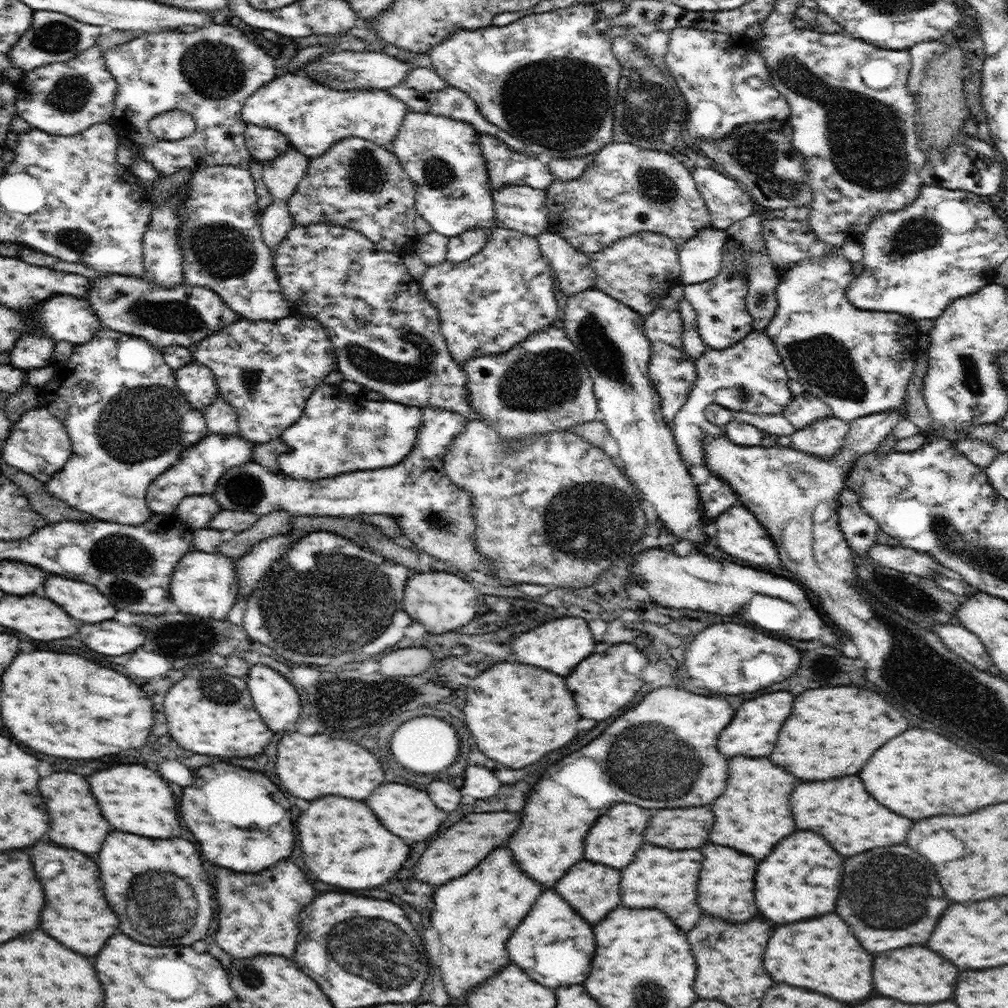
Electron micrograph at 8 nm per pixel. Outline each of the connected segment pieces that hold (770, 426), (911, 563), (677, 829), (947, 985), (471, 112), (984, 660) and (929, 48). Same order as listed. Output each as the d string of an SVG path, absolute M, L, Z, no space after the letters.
M733 410L733 420L756 426L763 432L775 434L779 440L786 441L797 428L783 414L752 414Z
M873 544L873 547L868 549L869 558L872 561L876 561L878 564L882 566L886 566L888 568L908 573L908 574L915 574L916 576L921 577L930 577L934 578L939 572L937 572L938 567L942 567L938 562L936 562L932 556L930 556L926 552L918 552L913 548L906 548L902 545L886 545L886 544Z
M700 806L700 808L664 808L658 810L646 828L644 840L650 844L658 844L664 848L700 848L708 842L710 836L710 808Z
M912 946L912 948L898 948L896 952L880 952L874 958L874 984L876 990L884 996L898 998L912 1004L932 1004L952 998L956 990L958 968L944 960L940 954L932 952L926 946Z
M402 82L397 84L395 87L387 90L392 96L395 96L398 100L404 101L405 107L409 112L430 112L435 113L438 116L451 116L454 120L463 120L469 122L476 129L478 135L480 134L491 134L496 138L499 138L502 142L505 142L512 150L516 152L523 152L526 156L533 154L533 152L518 138L509 135L508 132L492 124L479 110L475 102L459 88L453 86L446 86L442 90L436 92L420 92L414 90L406 83Z
M943 624L935 626L933 631L954 655L974 664L976 668L986 670L994 664L980 639L964 625Z
M934 39L911 46L907 51L911 56L911 71L909 72L909 91L918 94L925 77L925 68L928 61L945 51L947 44Z

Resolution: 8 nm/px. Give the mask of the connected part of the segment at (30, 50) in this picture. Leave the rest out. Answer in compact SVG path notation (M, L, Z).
M36 10L33 12L31 27L18 39L7 56L14 67L23 71L34 70L43 64L66 62L94 46L102 29L93 24L74 20L61 12Z

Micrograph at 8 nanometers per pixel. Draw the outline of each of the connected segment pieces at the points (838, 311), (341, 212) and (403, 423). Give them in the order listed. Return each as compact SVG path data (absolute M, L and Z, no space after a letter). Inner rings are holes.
M842 250L829 256L823 256L823 258L804 259L800 264L794 264L792 268L782 271L776 287L777 312L764 330L775 344L775 348L782 359L782 364L787 370L789 378L800 382L805 388L805 392L809 392L812 396L820 399L825 405L828 405L833 412L833 416L848 423L860 417L878 413L879 411L892 411L906 406L907 384L910 382L916 368L916 357L920 354L919 338L922 335L922 332L918 331L911 318L894 312L855 308L855 305L847 297L850 283L856 278L852 273L852 263L844 257Z
M358 137L339 140L322 156L309 157L308 171L297 185L294 195L288 200L290 215L296 225L331 224L353 228L368 238L374 248L406 255L418 252L420 236L414 229L414 218L417 216L415 204L415 185L399 163L398 157L384 146L371 140Z
M322 383L306 401L302 416L279 436L282 447L278 455L280 470L296 480L332 478L358 470L371 471L394 466L404 460L416 446L422 426L422 409L392 401L367 400L362 394L347 393L341 385Z

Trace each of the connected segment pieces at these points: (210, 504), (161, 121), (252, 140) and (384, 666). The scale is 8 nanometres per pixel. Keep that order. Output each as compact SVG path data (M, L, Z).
M213 495L185 496L174 514L187 521L192 529L207 528L209 520L219 511L219 503Z
M168 111L160 113L149 122L151 133L158 138L179 138L186 133L194 132L195 120L184 111Z
M245 123L245 145L253 158L262 163L270 162L284 154L291 146L286 135L273 128Z
M407 647L386 654L374 666L380 666L380 672L386 676L416 676L424 672L432 660L434 656L428 648Z

